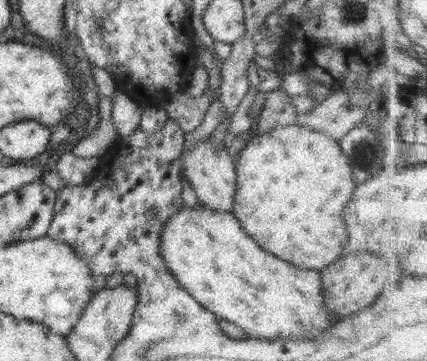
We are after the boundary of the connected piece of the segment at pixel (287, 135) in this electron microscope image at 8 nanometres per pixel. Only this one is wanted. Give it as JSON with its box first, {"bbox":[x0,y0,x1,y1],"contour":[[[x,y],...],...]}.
{"bbox":[231,126,354,270],"contour":[[[278,126],[264,135],[255,135],[235,162],[236,193],[231,213],[248,237],[276,257],[301,268],[323,270],[334,263],[348,241],[344,207],[354,193],[352,168],[338,140],[305,126]]]}

